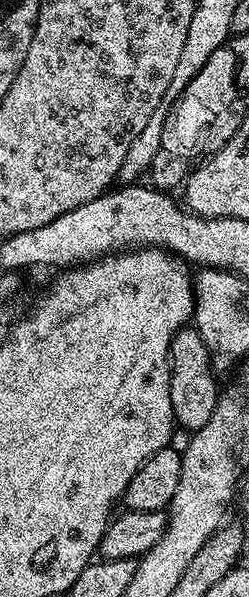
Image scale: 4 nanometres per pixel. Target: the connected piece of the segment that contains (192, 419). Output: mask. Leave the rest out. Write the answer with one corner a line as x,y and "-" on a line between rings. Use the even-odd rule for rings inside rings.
193,328
178,330
170,342
170,395
174,421
183,431
199,430
212,420
212,412
216,412
220,397
220,385
214,377
214,363
204,340
200,340
200,332

